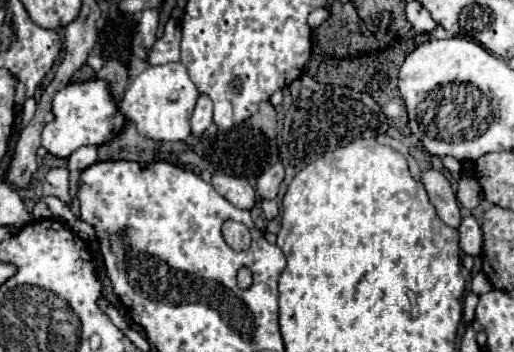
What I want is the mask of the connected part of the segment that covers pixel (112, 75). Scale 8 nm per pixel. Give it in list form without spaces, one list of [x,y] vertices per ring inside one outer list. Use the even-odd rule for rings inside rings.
[[[110,61],[110,63],[106,63],[106,67],[96,71],[96,79],[106,81],[110,85],[110,89],[118,97],[122,97],[124,95],[124,85],[128,81],[128,69],[118,61]]]

